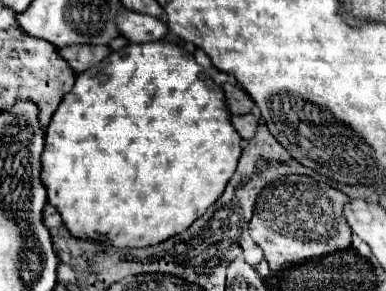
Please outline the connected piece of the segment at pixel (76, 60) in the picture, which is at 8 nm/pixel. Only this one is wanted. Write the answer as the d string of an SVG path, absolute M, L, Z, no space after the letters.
M72 45L66 49L60 49L60 55L72 65L76 73L82 73L100 61L104 61L110 55L110 47L90 47L90 45Z

